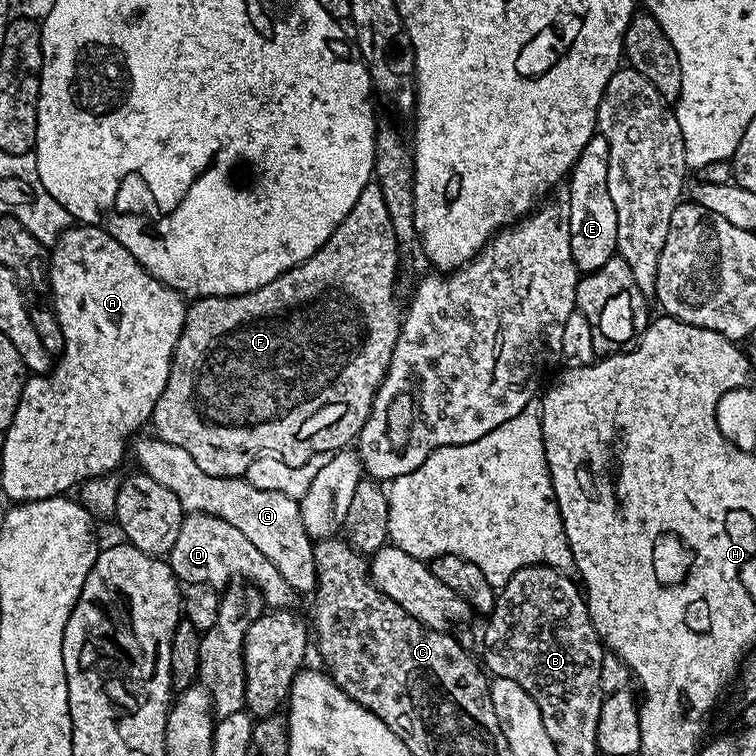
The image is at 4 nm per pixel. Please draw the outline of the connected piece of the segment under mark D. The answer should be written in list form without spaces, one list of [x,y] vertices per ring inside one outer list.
[[[189,512],[185,515],[182,526],[178,530],[178,538],[174,538],[174,546],[166,557],[168,565],[181,585],[205,584],[217,590],[223,590],[233,580],[247,580],[262,594],[265,605],[269,609],[291,609],[298,593],[278,574],[278,568],[242,530],[230,526],[230,522],[222,522],[222,518],[211,516],[205,512]]]

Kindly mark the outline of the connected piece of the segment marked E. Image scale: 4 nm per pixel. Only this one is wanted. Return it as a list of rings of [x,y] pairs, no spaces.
[[[597,134],[590,138],[590,142],[586,142],[570,173],[572,185],[566,189],[570,206],[570,250],[576,263],[576,270],[581,274],[598,270],[598,266],[602,266],[610,257],[617,255],[618,214],[614,210],[614,202],[610,202],[607,173],[606,138]]]

